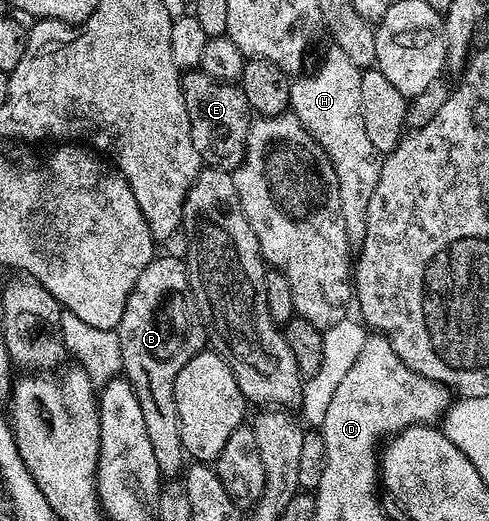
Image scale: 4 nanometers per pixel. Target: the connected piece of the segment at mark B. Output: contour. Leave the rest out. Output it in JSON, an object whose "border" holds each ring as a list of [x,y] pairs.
{"border":[[[158,254],[151,264],[144,266],[144,274],[136,278],[136,286],[128,298],[128,306],[124,306],[124,318],[120,318],[116,331],[120,338],[122,372],[136,390],[136,398],[140,398],[140,410],[144,410],[144,426],[148,426],[148,442],[152,442],[152,450],[156,454],[156,466],[162,471],[163,477],[169,478],[178,471],[179,475],[184,468],[184,453],[180,438],[180,418],[174,397],[176,374],[180,374],[187,362],[208,344],[206,325],[198,316],[186,265],[179,257]]]}

